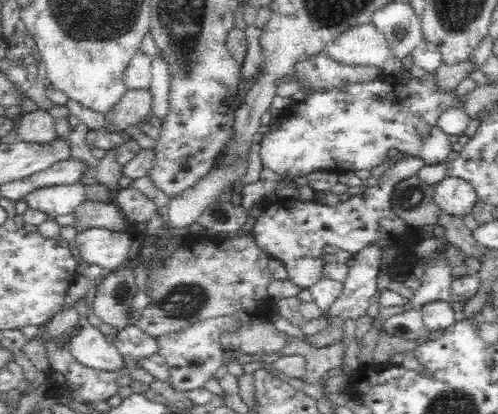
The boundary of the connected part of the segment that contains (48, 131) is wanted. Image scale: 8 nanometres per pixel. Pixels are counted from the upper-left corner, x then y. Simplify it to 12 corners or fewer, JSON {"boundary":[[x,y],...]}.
{"boundary":[[47,110],[23,113],[19,140],[52,144],[56,120]]}

